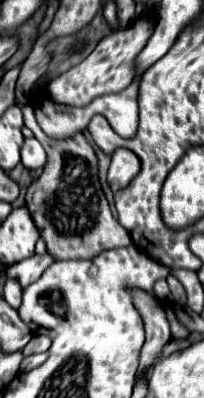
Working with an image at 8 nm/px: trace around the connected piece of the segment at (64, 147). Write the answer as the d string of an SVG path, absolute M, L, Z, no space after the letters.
M32 51L28 59L22 63L20 77L16 83L16 99L24 113L26 127L34 133L34 137L46 149L48 161L42 169L42 175L28 187L26 205L30 207L32 219L40 229L42 239L46 241L48 251L60 259L90 259L106 249L126 247L132 243L130 233L114 219L106 195L98 181L98 159L94 147L88 143L82 131L78 131L70 139L52 139L48 137L36 123L32 107L28 105L30 89L38 81L38 77L46 71L48 55L46 51Z

